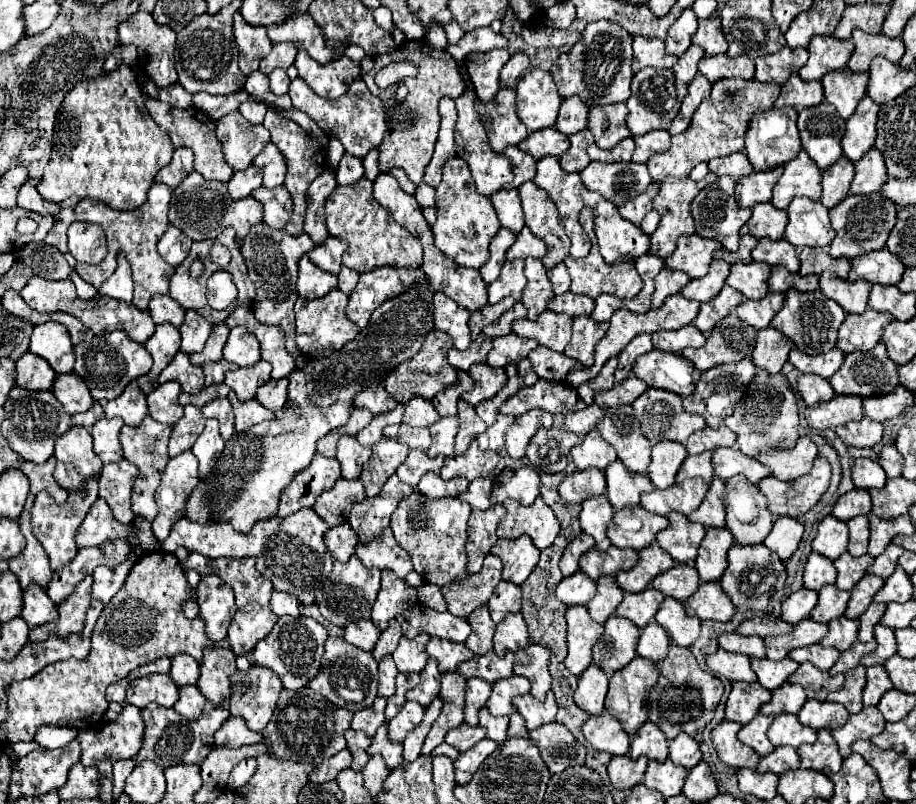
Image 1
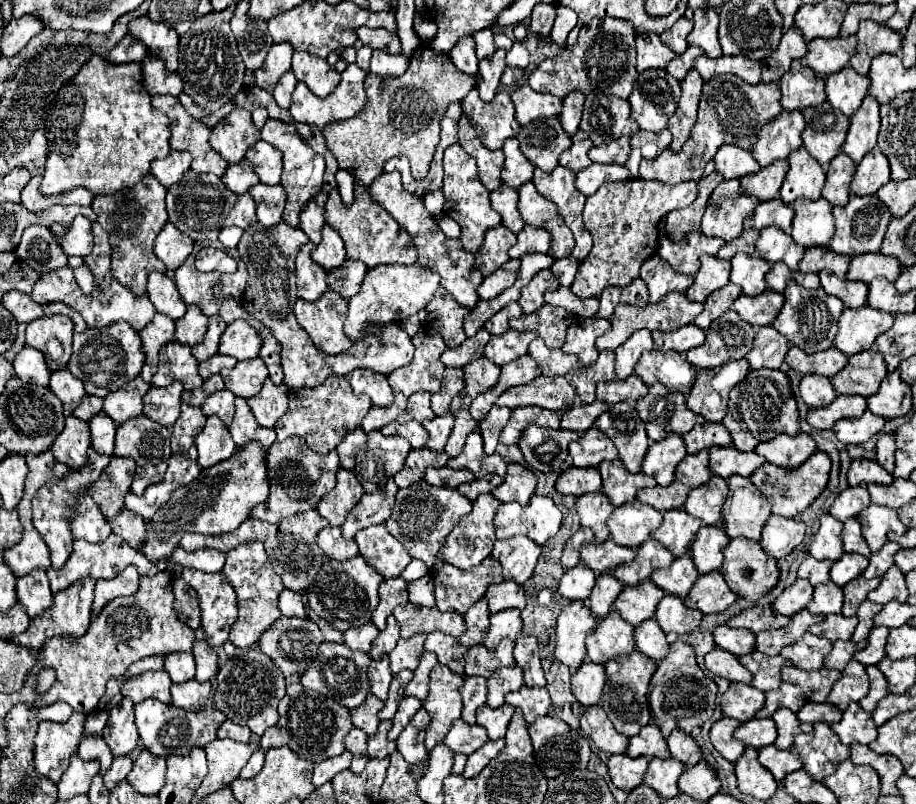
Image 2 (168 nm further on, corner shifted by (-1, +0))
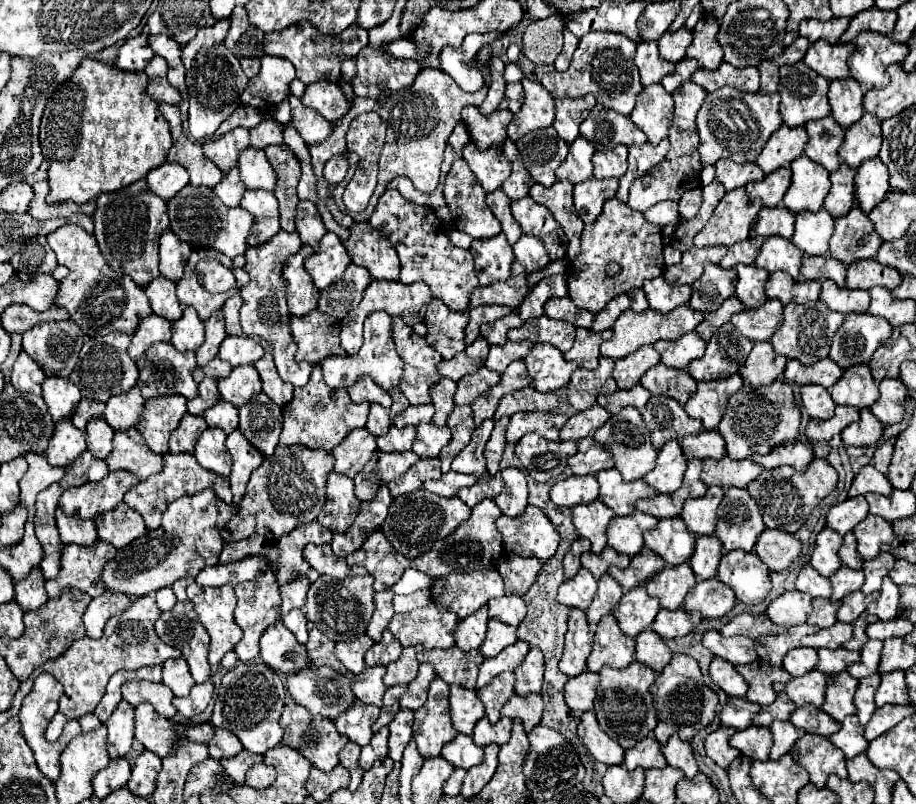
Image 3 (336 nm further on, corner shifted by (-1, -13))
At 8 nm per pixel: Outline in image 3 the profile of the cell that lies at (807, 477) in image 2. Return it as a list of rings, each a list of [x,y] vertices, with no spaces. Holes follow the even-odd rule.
[[[815,458],[805,472],[795,472],[791,466],[781,466],[775,470],[763,470],[749,486],[747,492],[757,502],[763,522],[767,528],[797,532],[811,510],[837,488],[837,472],[827,460]]]

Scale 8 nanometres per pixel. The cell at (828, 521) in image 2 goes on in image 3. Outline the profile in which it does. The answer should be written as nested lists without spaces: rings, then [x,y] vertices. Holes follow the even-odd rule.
[[[823,528],[817,536],[815,548],[813,548],[813,556],[811,556],[811,566],[821,574],[821,576],[831,576],[835,574],[835,570],[841,568],[841,560],[837,556],[839,546],[843,544],[843,538],[831,530],[831,528]]]

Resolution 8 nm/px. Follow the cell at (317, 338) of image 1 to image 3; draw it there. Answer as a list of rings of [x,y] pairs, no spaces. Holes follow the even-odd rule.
[[[311,310],[305,316],[293,316],[291,332],[297,342],[295,360],[317,364],[325,356],[345,354],[339,344],[339,330],[341,322],[319,310]]]

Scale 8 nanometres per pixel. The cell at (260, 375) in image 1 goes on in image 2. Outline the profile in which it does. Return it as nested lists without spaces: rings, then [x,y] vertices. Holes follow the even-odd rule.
[[[259,357],[249,361],[239,361],[235,367],[223,369],[221,377],[231,393],[249,399],[257,395],[259,389],[263,387],[263,381],[267,379],[267,365]]]

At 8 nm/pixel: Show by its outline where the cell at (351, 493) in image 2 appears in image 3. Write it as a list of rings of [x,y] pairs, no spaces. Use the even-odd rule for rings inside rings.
[[[331,472],[327,480],[327,502],[321,508],[317,522],[329,528],[333,534],[343,534],[355,522],[361,510],[361,502],[355,498],[353,480]]]

